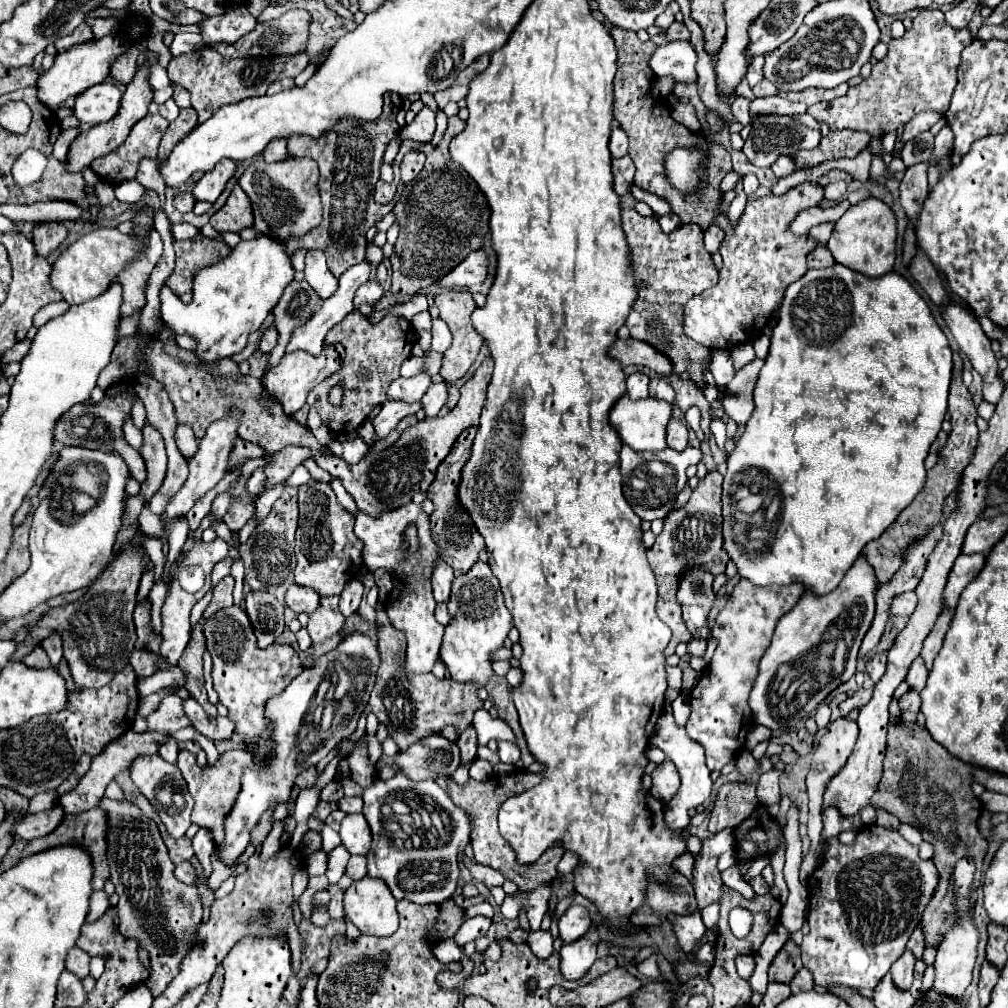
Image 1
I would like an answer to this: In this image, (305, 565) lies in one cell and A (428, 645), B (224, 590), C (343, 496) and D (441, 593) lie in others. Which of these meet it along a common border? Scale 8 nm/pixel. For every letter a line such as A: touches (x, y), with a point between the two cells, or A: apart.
A: touches (360, 539)
B: apart
C: touches (339, 501)
D: apart

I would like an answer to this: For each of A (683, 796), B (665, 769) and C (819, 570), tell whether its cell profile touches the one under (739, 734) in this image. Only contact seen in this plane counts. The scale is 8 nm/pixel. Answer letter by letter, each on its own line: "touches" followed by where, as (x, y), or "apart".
A: touches (700, 745)
B: apart
C: touches (774, 583)

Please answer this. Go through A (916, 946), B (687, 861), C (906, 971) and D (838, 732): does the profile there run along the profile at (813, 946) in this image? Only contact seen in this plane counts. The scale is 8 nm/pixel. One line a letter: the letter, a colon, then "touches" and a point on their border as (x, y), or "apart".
A: touches (909, 937)
B: apart
C: touches (895, 961)
D: touches (810, 875)

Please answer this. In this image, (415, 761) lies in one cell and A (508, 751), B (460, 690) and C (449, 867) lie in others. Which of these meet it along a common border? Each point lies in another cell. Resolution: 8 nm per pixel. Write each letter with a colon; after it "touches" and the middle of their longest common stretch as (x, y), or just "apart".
A: apart
B: touches (419, 740)
C: touches (413, 779)

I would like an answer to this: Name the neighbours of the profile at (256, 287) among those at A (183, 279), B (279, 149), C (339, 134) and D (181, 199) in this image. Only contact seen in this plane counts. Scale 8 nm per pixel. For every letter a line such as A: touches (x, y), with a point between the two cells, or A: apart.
A: touches (208, 266)
B: apart
C: touches (287, 249)
D: apart

